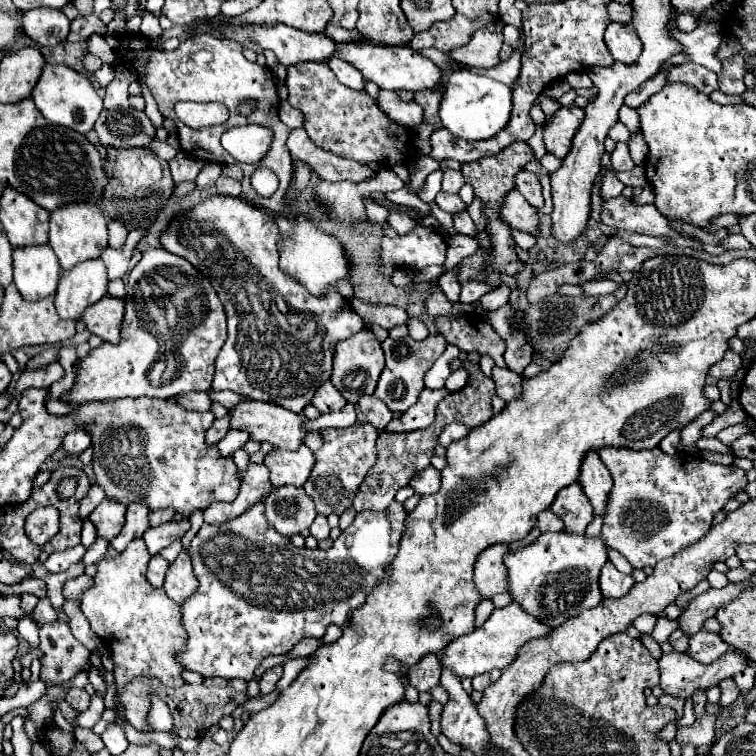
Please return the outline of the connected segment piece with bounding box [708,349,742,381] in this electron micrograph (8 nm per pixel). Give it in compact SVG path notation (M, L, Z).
M728 349L728 353L724 353L722 361L718 361L716 365L712 365L712 369L708 371L710 377L714 377L716 381L718 379L726 379L726 377L734 377L736 371L742 367L742 359L740 355L736 355L734 351Z

